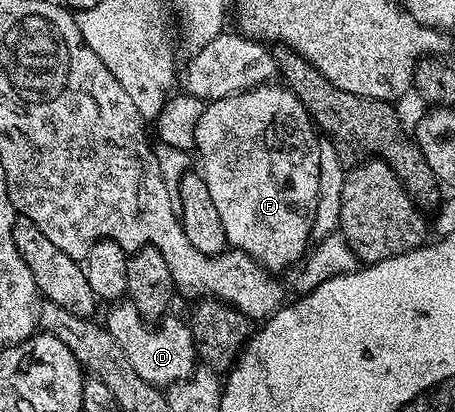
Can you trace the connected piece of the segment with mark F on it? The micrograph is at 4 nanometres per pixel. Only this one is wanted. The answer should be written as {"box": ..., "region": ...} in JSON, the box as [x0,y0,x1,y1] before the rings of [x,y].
{"box":[194,85,322,273],"region":[[[263,85],[238,95],[209,100],[194,126],[194,147],[202,158],[200,173],[208,185],[212,205],[216,205],[216,213],[220,213],[227,244],[233,250],[253,256],[267,271],[280,273],[284,267],[297,264],[312,243],[322,143],[306,106],[288,87],[274,86],[278,85]]]}

